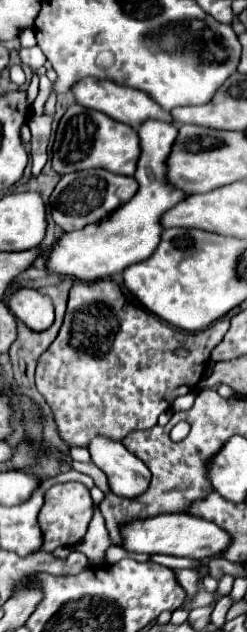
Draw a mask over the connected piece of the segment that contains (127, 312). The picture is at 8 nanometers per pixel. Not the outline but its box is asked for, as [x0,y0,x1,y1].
[36,280,230,446]

